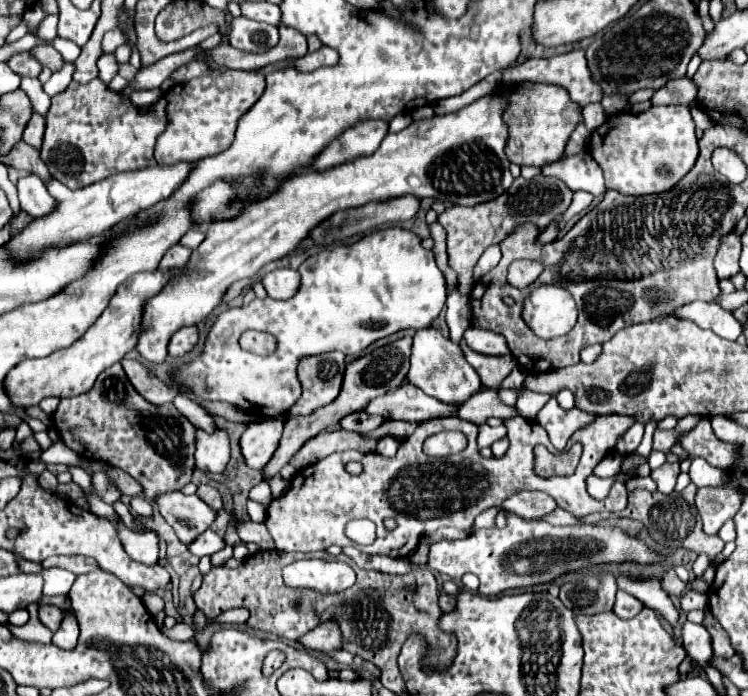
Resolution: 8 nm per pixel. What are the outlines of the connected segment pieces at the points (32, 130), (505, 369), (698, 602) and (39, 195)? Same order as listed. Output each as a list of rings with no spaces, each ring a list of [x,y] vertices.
[[[32,115],[32,119],[28,121],[28,127],[24,131],[22,141],[26,141],[28,145],[40,149],[42,145],[42,135],[44,135],[44,117],[42,115]]]
[[[464,339],[460,341],[460,347],[466,357],[466,361],[476,369],[476,373],[480,375],[482,383],[486,387],[498,387],[506,377],[508,373],[516,367],[514,363],[514,357],[512,355],[506,355],[506,357],[488,357],[488,355],[480,355],[480,353],[474,353],[466,347]]]
[[[690,590],[681,597],[681,608],[685,612],[695,609],[704,610],[707,606],[708,596],[706,594],[697,593]]]
[[[28,175],[18,181],[18,199],[20,199],[20,209],[32,217],[46,215],[54,207],[54,199],[50,199],[46,185],[36,177]]]

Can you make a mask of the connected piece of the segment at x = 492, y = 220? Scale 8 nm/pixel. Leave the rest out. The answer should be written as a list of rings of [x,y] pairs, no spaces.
[[[538,175],[534,179],[524,179],[518,177],[510,185],[508,191],[498,195],[492,201],[478,203],[474,207],[464,207],[464,205],[450,205],[446,207],[444,213],[438,215],[438,221],[446,229],[446,243],[448,243],[448,263],[450,267],[458,273],[458,289],[462,295],[470,295],[472,291],[472,269],[480,255],[490,247],[502,243],[508,235],[512,235],[520,225],[524,223],[534,223],[536,227],[544,229],[548,227],[554,219],[560,219],[560,215],[570,207],[572,203],[572,191],[568,187],[552,189],[544,187],[546,177]]]

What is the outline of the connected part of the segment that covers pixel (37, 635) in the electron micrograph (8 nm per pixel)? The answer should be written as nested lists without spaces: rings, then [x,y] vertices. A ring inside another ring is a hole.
[[[30,603],[26,609],[28,609],[28,613],[30,613],[28,623],[22,625],[22,627],[14,627],[14,625],[10,625],[12,633],[14,633],[18,639],[24,639],[24,641],[50,643],[50,639],[52,639],[52,631],[50,631],[46,625],[40,623],[40,619],[38,619],[38,611],[36,611],[36,609],[38,609],[38,603]]]

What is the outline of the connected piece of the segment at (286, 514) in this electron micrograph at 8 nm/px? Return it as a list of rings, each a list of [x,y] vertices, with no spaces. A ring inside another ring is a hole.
[[[600,415],[592,423],[592,427],[586,427],[572,437],[574,443],[580,437],[580,443],[584,447],[576,473],[570,477],[542,479],[532,471],[534,467],[532,449],[538,443],[550,445],[550,439],[546,435],[546,429],[530,419],[512,417],[504,421],[506,427],[512,427],[512,437],[506,455],[500,459],[484,459],[478,453],[476,447],[478,425],[474,425],[472,421],[464,421],[458,417],[422,421],[392,459],[386,459],[378,453],[362,455],[358,451],[342,451],[318,461],[314,467],[298,471],[290,479],[288,491],[270,503],[266,513],[268,515],[266,527],[276,543],[276,549],[280,551],[322,551],[330,545],[356,547],[356,543],[346,537],[344,527],[352,519],[370,519],[376,523],[376,541],[368,547],[358,547],[358,549],[370,555],[406,557],[410,555],[410,551],[414,551],[422,535],[432,533],[440,527],[456,527],[466,531],[472,527],[474,517],[478,513],[490,507],[502,507],[502,503],[508,497],[520,491],[548,493],[558,503],[558,507],[566,509],[574,517],[588,515],[594,511],[616,513],[626,507],[626,485],[614,483],[610,495],[602,501],[596,501],[586,493],[586,477],[592,475],[592,467],[612,451],[618,435],[622,435],[622,431],[626,431],[626,427],[630,427],[632,423],[634,419],[630,417]],[[448,429],[462,431],[468,437],[466,449],[446,457],[426,455],[422,451],[424,439]],[[350,461],[362,463],[360,475],[352,475],[346,471],[346,463]],[[384,517],[394,517],[398,521],[398,527],[394,531],[386,531],[382,525]]]

